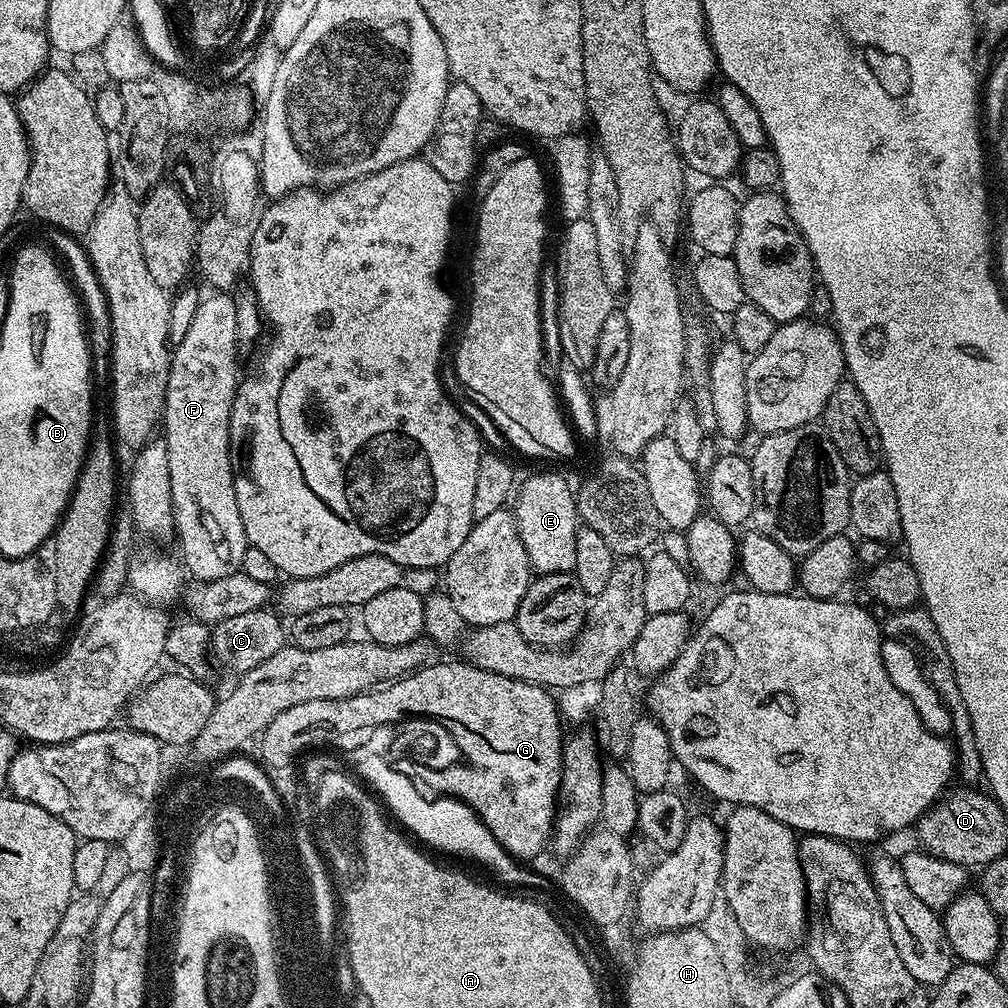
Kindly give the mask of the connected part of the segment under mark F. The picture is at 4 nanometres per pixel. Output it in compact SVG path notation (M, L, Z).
M213 291L213 296L205 295L200 301L198 310L194 313L194 322L190 322L190 330L186 330L182 342L178 342L171 349L170 363L168 365L168 385L164 395L164 410L162 413L162 439L166 442L166 450L170 458L170 494L172 495L172 522L174 525L175 539L180 539L180 552L183 567L187 575L196 582L207 582L226 578L230 574L240 571L242 566L242 554L250 547L246 538L246 530L242 526L242 514L238 514L238 498L234 494L234 478L232 477L232 462L234 452L232 449L232 435L230 434L230 414L232 403L236 397L238 387L238 375L236 376L236 302L227 291Z

